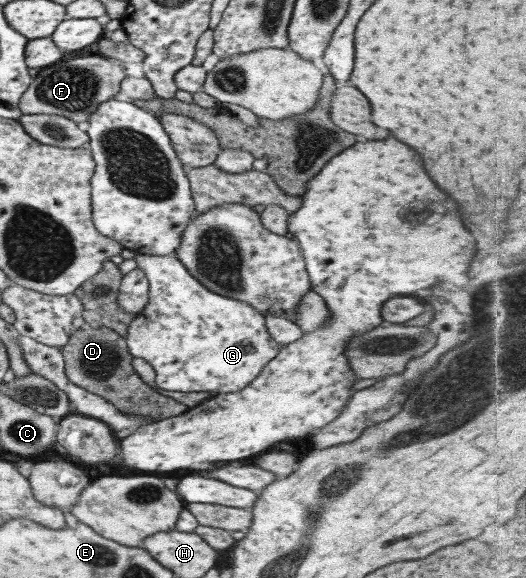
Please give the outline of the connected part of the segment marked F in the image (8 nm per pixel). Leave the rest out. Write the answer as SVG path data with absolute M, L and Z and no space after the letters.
M97 53L86 57L75 57L70 60L61 59L49 67L42 68L32 78L32 82L19 101L19 111L21 111L22 115L57 115L69 118L71 121L79 124L81 121L88 121L101 103L110 100L119 91L125 93L131 99L127 100L129 103L133 103L134 101L151 101L150 99L156 95L152 81L149 81L145 76L141 78L125 76L124 63L121 61L111 60L99 56Z

